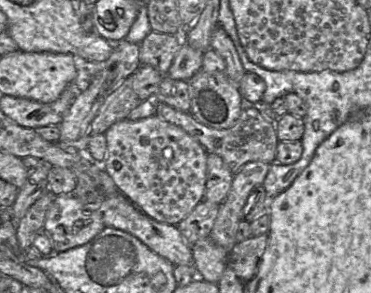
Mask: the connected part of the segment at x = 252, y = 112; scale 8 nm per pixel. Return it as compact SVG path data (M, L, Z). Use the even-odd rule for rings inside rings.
M156 103L156 115L184 129L195 137L208 153L219 155L235 174L248 162L259 161L267 164L276 162L276 150L279 139L276 133L276 123L265 118L257 106L244 104L237 122L228 129L215 129L197 121L190 112L177 110L165 103Z

